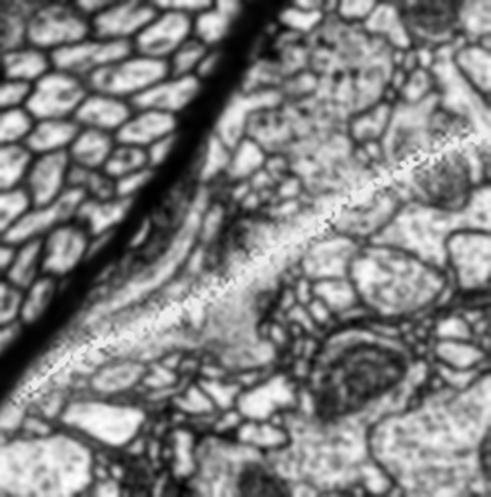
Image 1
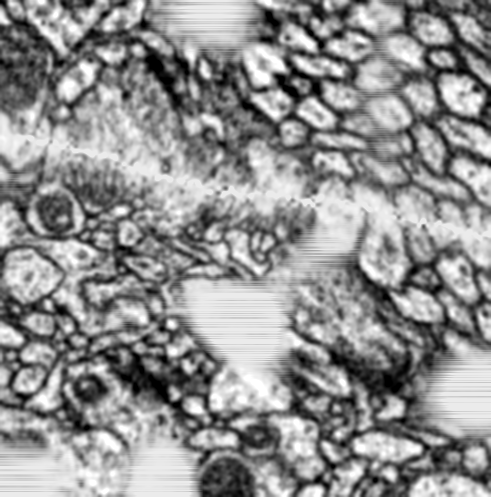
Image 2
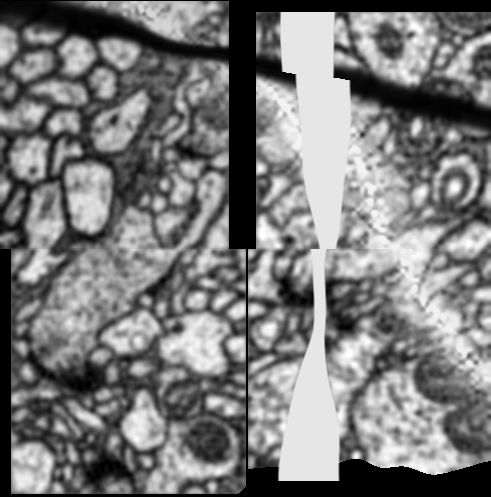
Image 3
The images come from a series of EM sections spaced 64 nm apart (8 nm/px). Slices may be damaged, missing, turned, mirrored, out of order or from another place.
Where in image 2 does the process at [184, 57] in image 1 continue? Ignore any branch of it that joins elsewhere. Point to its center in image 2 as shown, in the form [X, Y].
[323, 25]

